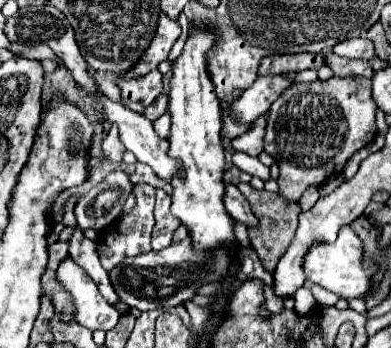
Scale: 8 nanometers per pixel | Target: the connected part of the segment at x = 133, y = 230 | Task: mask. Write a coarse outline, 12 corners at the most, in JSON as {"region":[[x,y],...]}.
{"region":[[135,184],[135,206],[99,232],[111,272],[123,258],[151,252],[155,188]]}

